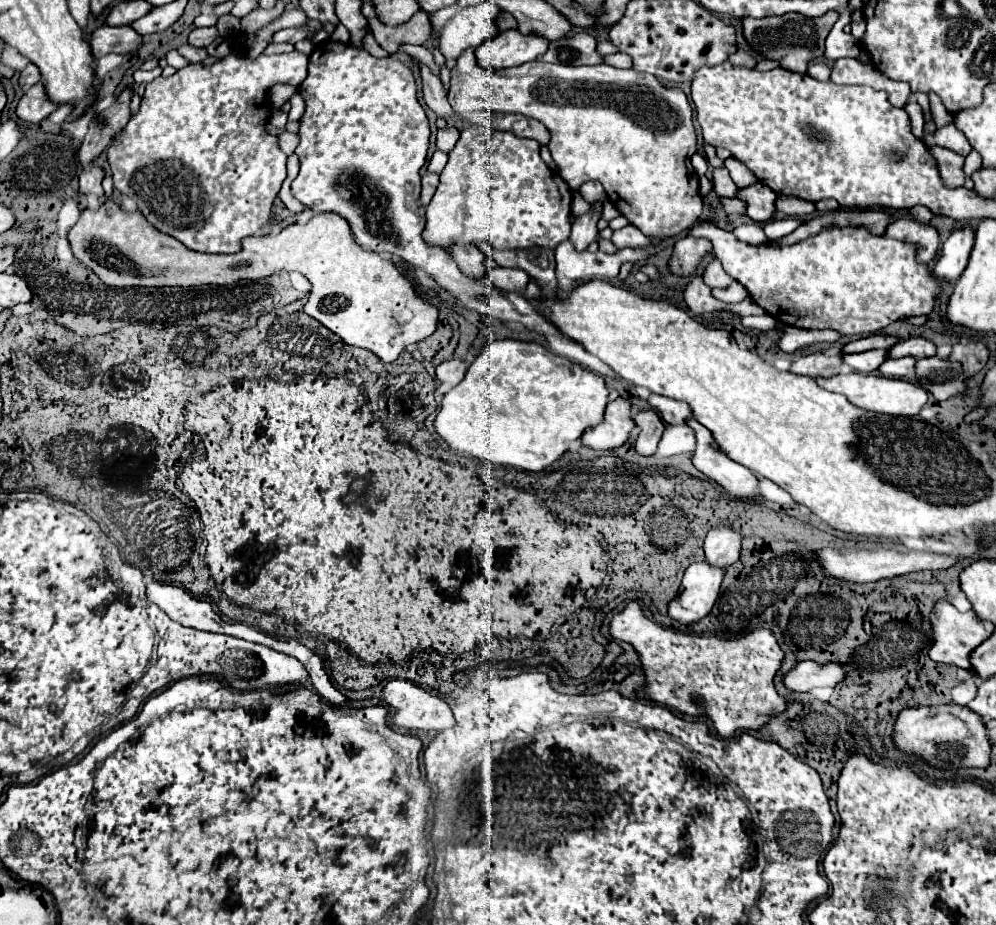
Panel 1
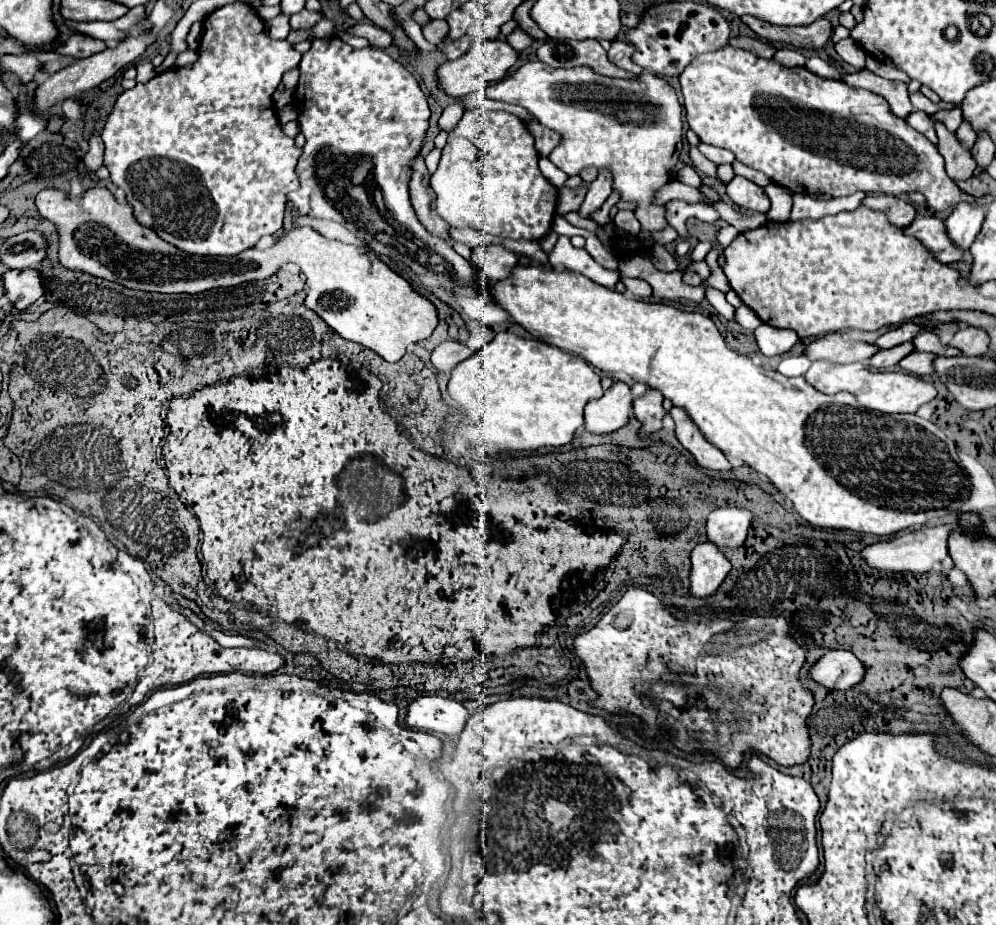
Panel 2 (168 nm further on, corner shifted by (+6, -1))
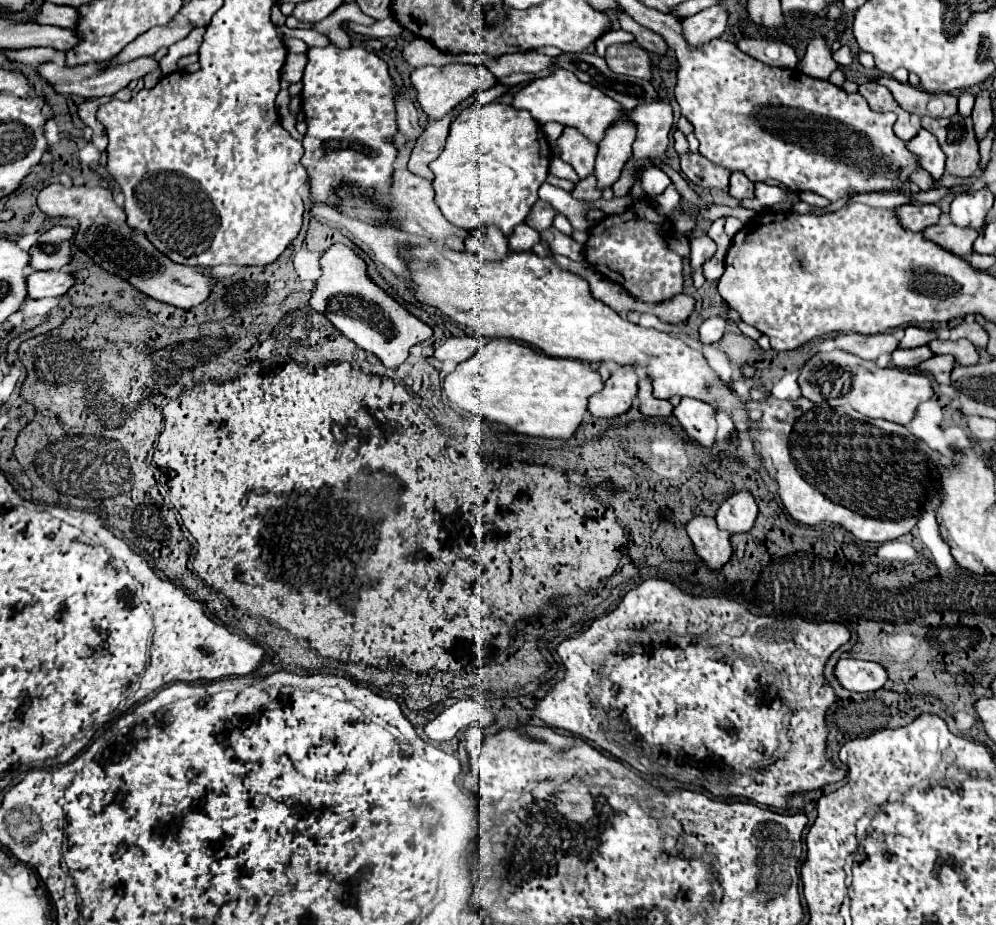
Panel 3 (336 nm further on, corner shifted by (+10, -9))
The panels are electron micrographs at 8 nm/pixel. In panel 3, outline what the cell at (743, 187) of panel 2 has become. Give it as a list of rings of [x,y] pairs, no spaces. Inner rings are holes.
[[[732,172],[732,176],[730,176],[730,194],[736,200],[752,198],[752,194],[754,194],[754,182],[750,182],[742,172]]]

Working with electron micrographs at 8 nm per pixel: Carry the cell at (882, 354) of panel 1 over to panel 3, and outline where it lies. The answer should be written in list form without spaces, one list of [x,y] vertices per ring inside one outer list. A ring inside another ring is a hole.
[[[920,346],[920,348],[912,348],[912,350],[904,350],[904,348],[896,348],[892,352],[892,362],[898,368],[918,368],[920,362],[928,360],[936,356],[928,346]]]

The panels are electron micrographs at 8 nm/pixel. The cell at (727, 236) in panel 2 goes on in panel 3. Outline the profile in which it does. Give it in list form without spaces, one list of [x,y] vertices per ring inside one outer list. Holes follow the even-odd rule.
[[[700,232],[694,240],[692,240],[692,256],[690,256],[690,268],[696,270],[696,268],[702,268],[704,260],[708,256],[712,256],[716,252],[716,244],[714,240],[706,234],[706,232]]]

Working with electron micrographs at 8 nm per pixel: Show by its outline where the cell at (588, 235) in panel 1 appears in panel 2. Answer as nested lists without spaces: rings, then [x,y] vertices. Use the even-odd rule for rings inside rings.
[[[600,170],[598,172],[598,178],[588,186],[586,198],[584,198],[578,214],[582,218],[590,218],[590,214],[596,212],[606,202],[606,198],[610,194],[612,194],[612,176],[606,170]]]

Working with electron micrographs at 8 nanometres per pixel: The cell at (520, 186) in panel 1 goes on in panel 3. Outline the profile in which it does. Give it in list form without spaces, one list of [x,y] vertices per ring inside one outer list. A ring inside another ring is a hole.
[[[476,102],[462,104],[458,116],[452,120],[444,152],[430,162],[430,170],[436,176],[432,182],[436,204],[440,206],[446,220],[452,222],[456,228],[470,232],[478,226],[496,224],[506,236],[510,236],[514,226],[526,220],[528,212],[538,200],[538,188],[548,176],[550,154],[552,148],[546,140],[546,134],[542,132],[540,124],[532,120],[530,112],[512,108],[512,104],[506,102],[490,102],[482,106]]]

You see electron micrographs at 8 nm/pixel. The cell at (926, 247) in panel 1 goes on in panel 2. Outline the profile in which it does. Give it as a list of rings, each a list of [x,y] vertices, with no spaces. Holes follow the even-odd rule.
[[[928,216],[928,218],[916,218],[906,230],[904,230],[906,236],[914,236],[918,238],[924,248],[936,258],[940,260],[942,264],[950,264],[950,262],[958,262],[964,258],[964,252],[960,252],[952,242],[950,238],[946,236],[946,228],[944,228],[944,222],[934,218],[934,216]]]

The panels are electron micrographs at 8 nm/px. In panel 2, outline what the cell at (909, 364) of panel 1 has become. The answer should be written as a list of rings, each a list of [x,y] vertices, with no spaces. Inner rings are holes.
[[[914,352],[912,356],[900,360],[900,370],[904,372],[910,372],[914,376],[924,376],[924,374],[932,374],[932,360],[936,356],[934,354],[920,354],[920,352]]]

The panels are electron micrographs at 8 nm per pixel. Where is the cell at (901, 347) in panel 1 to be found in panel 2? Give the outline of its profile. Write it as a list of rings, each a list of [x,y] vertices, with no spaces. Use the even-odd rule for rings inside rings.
[[[924,330],[912,342],[916,344],[916,352],[932,352],[936,356],[958,356],[960,354],[960,350],[956,350],[952,346],[942,346],[934,332]]]

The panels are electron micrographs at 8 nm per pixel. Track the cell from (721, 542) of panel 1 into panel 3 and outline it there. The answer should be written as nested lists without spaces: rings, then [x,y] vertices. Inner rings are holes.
[[[740,490],[722,502],[722,506],[716,512],[716,522],[718,528],[738,534],[738,532],[748,532],[754,526],[756,516],[758,516],[758,506],[754,502],[752,492]]]

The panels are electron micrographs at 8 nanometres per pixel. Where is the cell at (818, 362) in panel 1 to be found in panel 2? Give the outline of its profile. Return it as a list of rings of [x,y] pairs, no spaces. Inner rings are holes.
[[[840,332],[822,336],[806,346],[804,354],[814,360],[826,360],[832,364],[850,364],[850,362],[868,362],[878,352],[876,346],[868,342],[844,342]]]

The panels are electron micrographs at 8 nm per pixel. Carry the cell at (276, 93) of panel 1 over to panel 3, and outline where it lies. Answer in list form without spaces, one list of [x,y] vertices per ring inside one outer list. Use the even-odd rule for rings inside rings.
[[[306,52],[304,54],[288,54],[286,58],[286,64],[284,64],[284,70],[282,70],[282,78],[288,80],[290,84],[292,82],[300,82],[302,80],[302,72],[304,72],[304,66],[306,66]]]

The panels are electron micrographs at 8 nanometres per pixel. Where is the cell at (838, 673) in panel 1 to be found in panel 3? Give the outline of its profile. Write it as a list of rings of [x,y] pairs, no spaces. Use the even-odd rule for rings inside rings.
[[[840,658],[836,678],[846,690],[876,692],[888,682],[888,672],[878,662],[862,662],[856,658]]]

